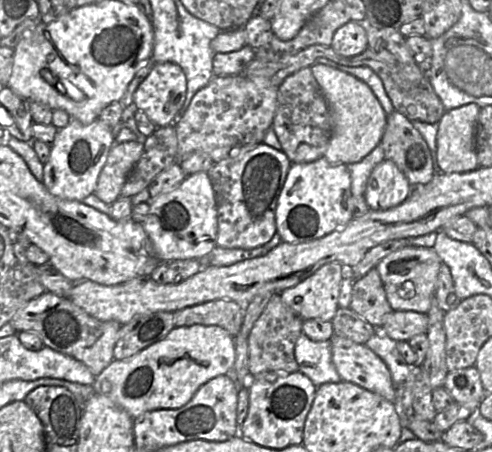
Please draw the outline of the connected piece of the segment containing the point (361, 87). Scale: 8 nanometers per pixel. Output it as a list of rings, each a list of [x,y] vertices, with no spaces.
[[[315,63],[311,70],[328,102],[332,136],[328,144],[322,147],[300,144],[294,163],[313,162],[321,157],[325,157],[331,163],[358,163],[380,143],[388,114],[372,89],[362,80],[324,64]]]

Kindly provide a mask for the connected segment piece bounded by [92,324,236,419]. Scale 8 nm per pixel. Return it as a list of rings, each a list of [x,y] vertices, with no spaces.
[[[217,325],[174,327],[163,339],[121,360],[113,360],[94,379],[95,393],[109,397],[133,419],[158,409],[184,406],[197,390],[219,375],[234,368],[236,359],[234,338]]]

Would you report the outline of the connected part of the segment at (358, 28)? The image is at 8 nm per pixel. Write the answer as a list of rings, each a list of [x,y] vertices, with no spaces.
[[[350,21],[338,28],[333,36],[331,47],[340,55],[353,57],[368,48],[365,24]]]

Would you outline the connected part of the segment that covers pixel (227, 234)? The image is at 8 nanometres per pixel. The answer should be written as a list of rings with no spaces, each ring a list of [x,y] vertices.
[[[264,142],[217,162],[207,173],[215,194],[218,217],[216,244],[251,249],[268,243],[277,232],[275,211],[292,162],[282,150]]]

